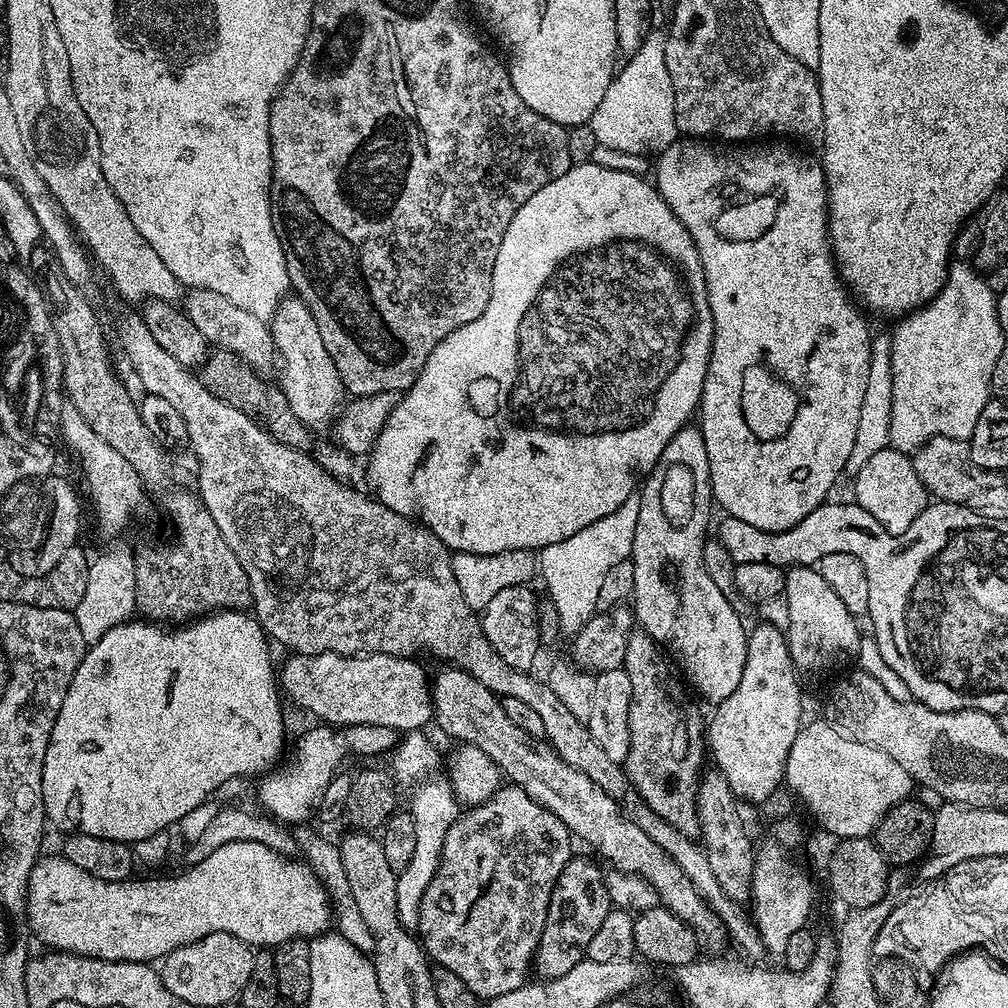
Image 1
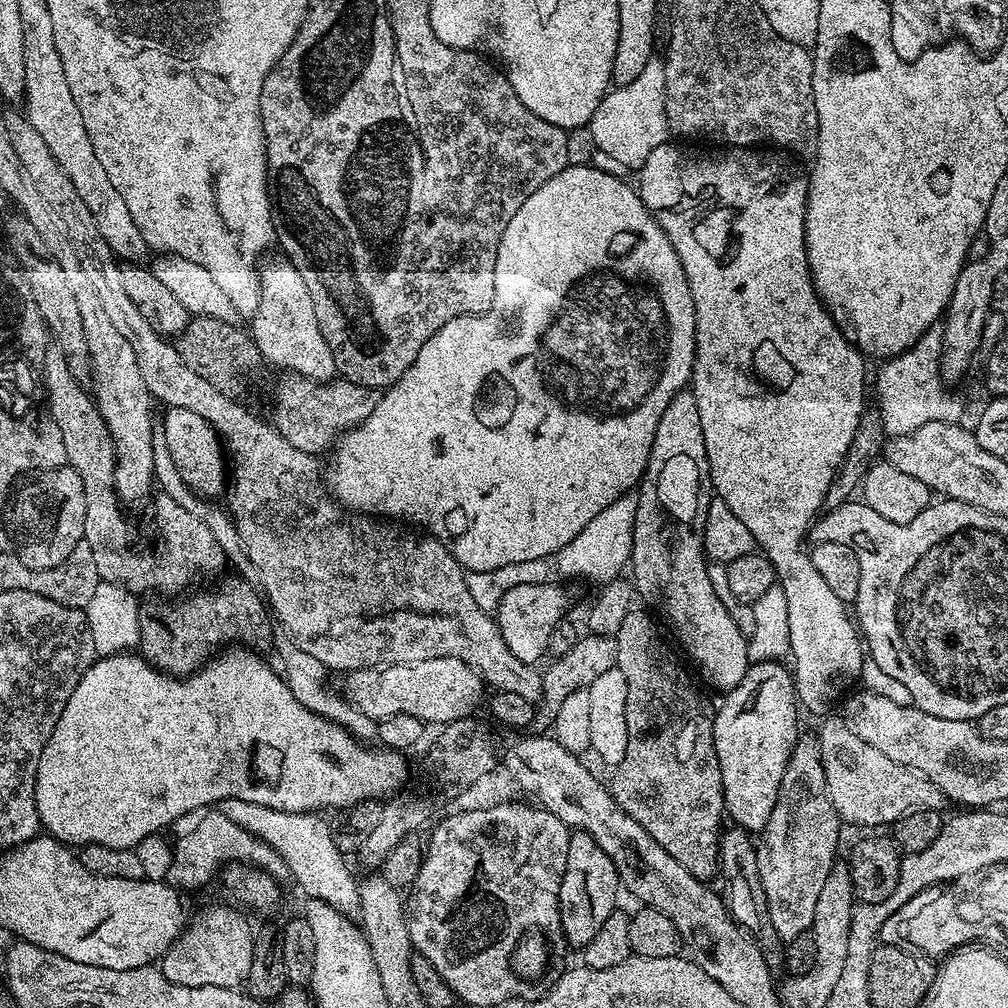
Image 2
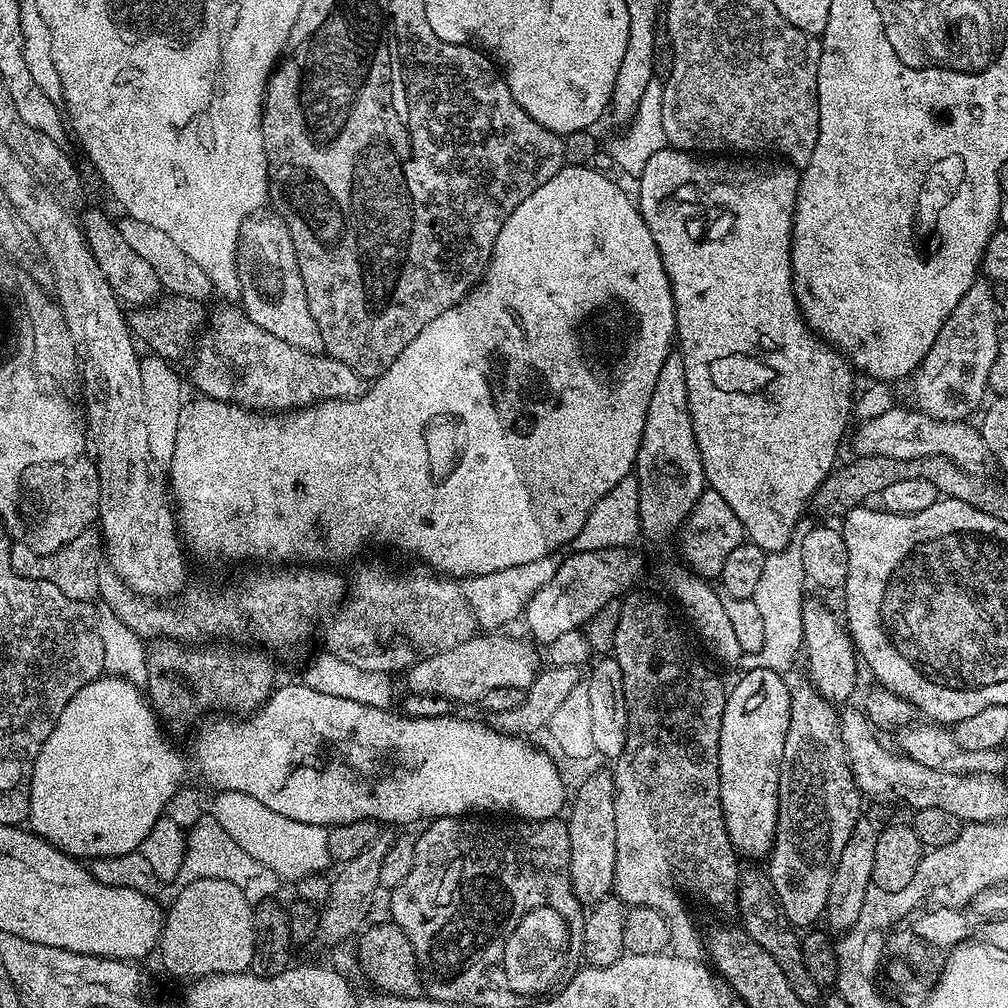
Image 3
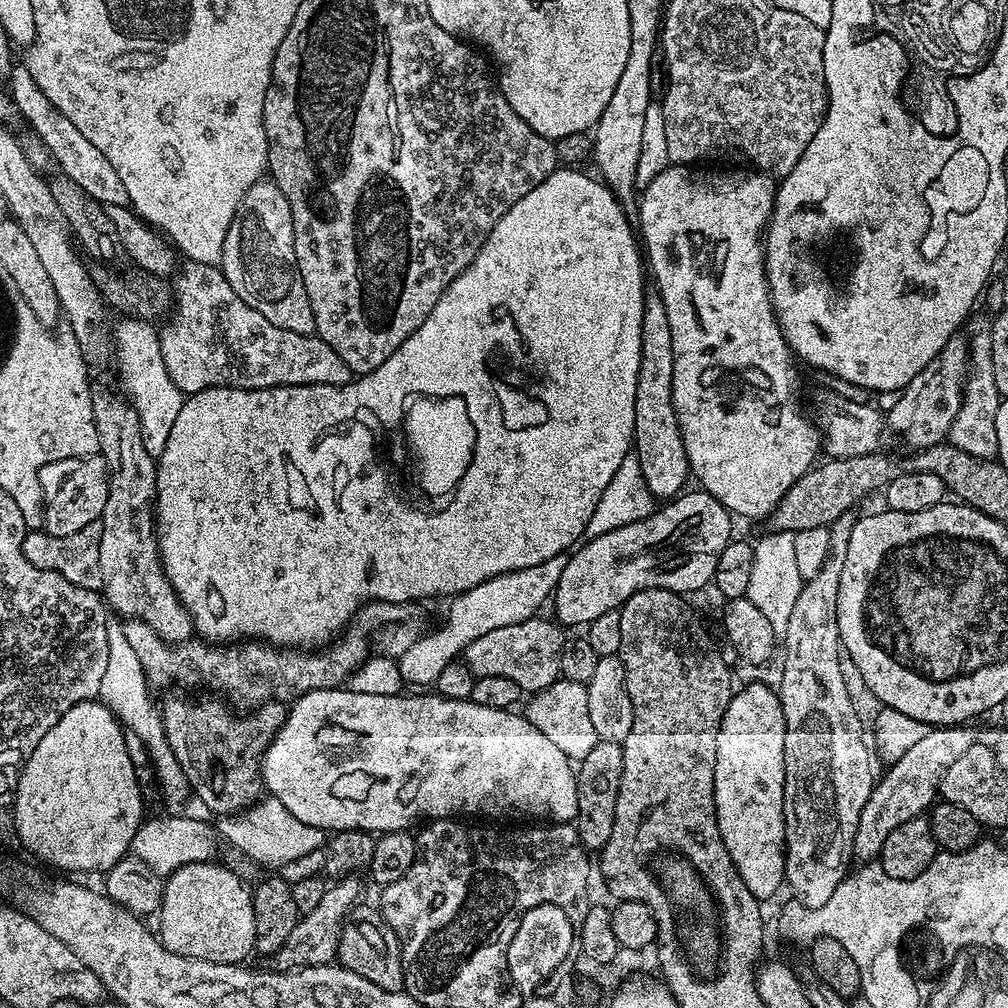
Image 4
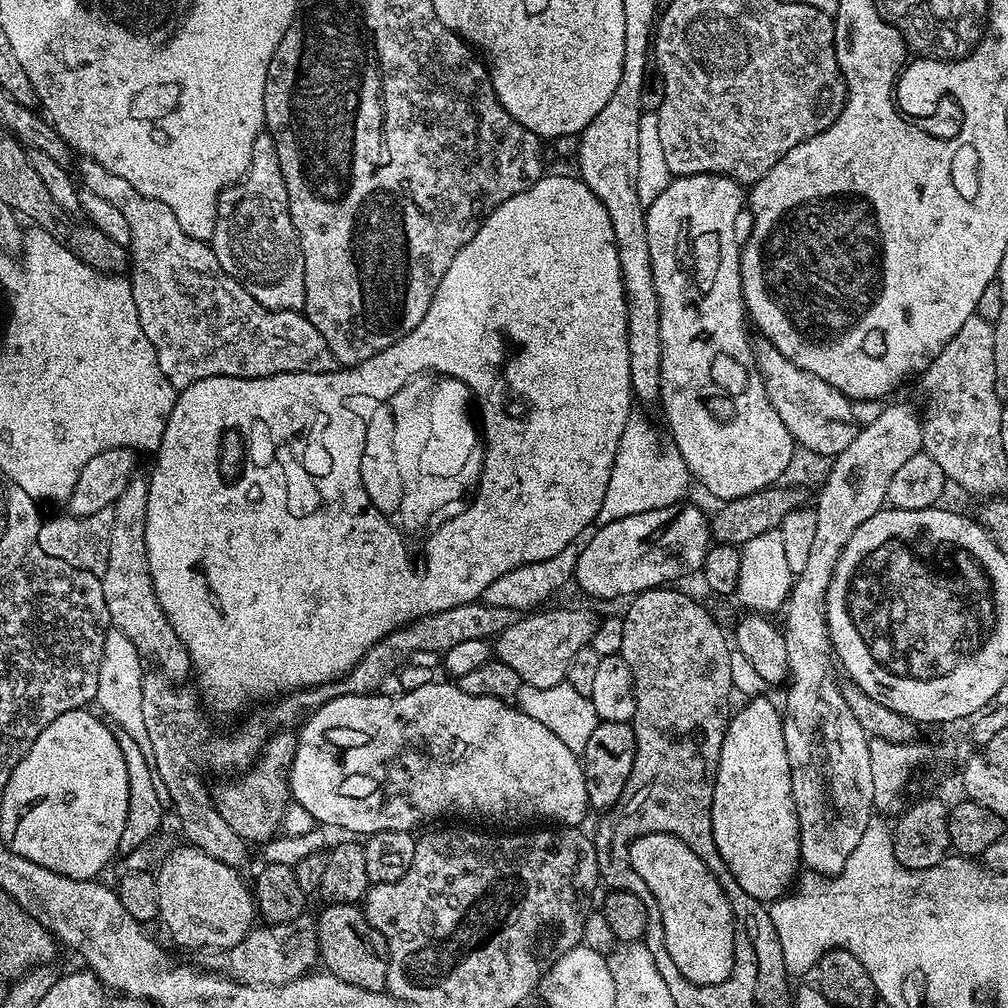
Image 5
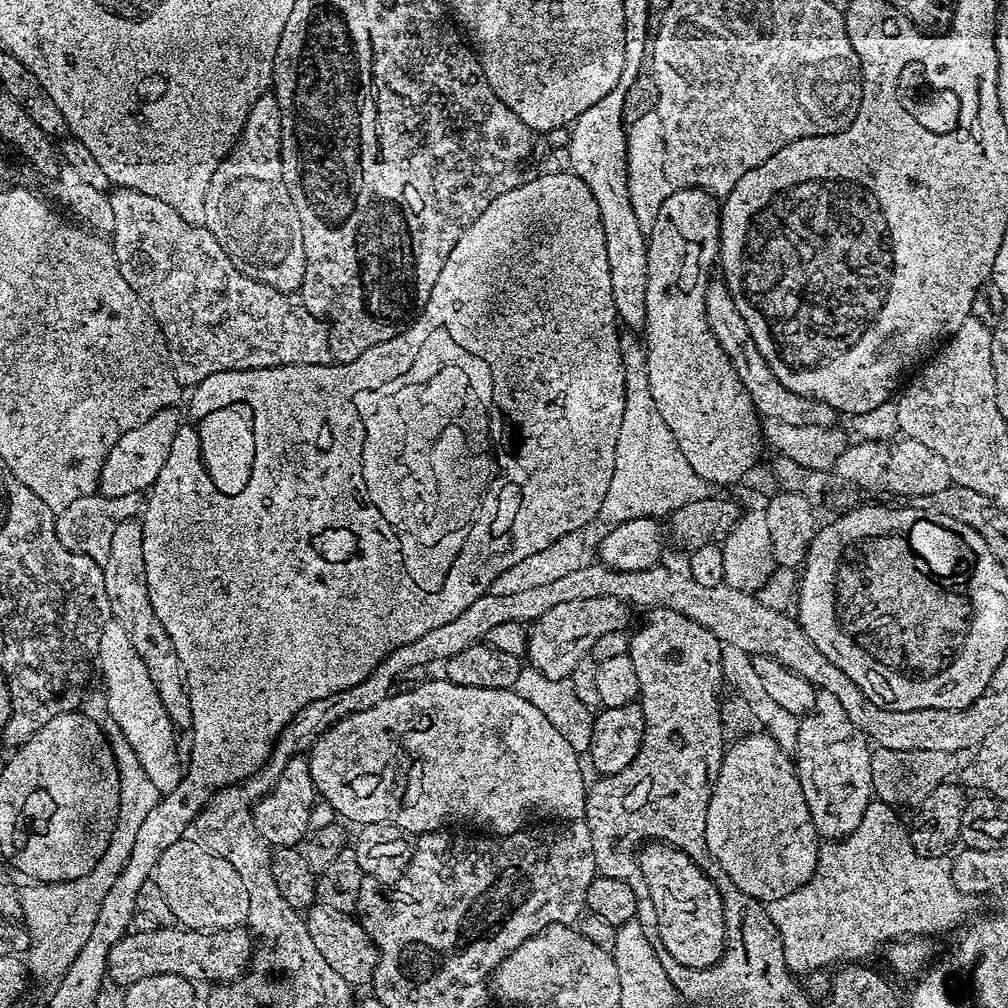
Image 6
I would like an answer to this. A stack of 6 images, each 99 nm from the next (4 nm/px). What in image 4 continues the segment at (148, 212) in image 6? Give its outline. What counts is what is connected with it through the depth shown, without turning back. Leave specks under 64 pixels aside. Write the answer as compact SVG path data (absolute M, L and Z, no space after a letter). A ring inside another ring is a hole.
M17 63L12 73L7 76L6 84L8 84L6 91L14 102L19 119L21 121L24 119L32 127L29 129L46 146L46 150L52 155L55 167L63 175L68 176L70 182L82 186L82 190L86 190L86 194L90 194L90 198L94 198L100 204L129 206L126 186L122 186L118 170L114 170L106 154L102 154L98 146L89 142L83 136L82 130L78 130L78 126L74 126L74 122L70 122L70 118L66 118L66 114L62 114L62 110L58 110L58 106L54 106L54 102L50 102L46 94L42 94L42 90L38 90L34 74L30 74L27 63ZM193 262L185 263L185 265L185 268L183 265L175 273L174 279L171 281L170 287L174 293L174 307L167 319L163 321L163 324L165 323L164 328L159 329L162 362L166 362L166 374L170 374L170 379L174 381L174 386L178 386L180 392L191 394L201 392L207 388L273 388L274 386L290 386L291 384L342 386L343 384L349 384L353 380L354 373L350 370L350 366L346 366L346 362L342 362L342 358L338 358L338 354L334 354L334 350L330 350L330 346L325 340L321 340L315 334L307 336L306 334L294 334L294 330L282 330L282 326L274 326L274 322L262 318L262 314L258 314L258 310L246 306L246 302L242 302L242 298L238 298L238 294L234 294L234 286L230 286L230 282L226 282L226 278L219 267L212 264L195 264Z

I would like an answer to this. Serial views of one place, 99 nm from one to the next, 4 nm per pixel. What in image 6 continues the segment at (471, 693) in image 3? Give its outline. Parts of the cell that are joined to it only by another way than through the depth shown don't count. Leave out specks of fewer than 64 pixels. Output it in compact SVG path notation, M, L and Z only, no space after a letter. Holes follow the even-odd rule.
M609 596L582 598L582 602L561 602L551 610L546 610L546 614L542 614L542 618L532 621L527 629L527 663L538 669L546 678L567 681L575 666L582 661L584 656L591 653L594 642L598 642L598 638L602 638L602 634L610 634L614 630L625 630L629 627L628 612L630 612L629 605L625 604L623 600Z

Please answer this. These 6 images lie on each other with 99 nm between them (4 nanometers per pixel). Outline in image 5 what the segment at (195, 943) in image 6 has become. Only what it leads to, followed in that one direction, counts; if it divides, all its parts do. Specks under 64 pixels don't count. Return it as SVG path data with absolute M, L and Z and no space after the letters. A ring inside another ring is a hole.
M305 914L294 918L289 924L256 926L251 932L229 948L207 953L203 967L207 971L237 980L239 984L285 984L294 982L299 976L311 973L320 960L320 947L316 933L316 921Z

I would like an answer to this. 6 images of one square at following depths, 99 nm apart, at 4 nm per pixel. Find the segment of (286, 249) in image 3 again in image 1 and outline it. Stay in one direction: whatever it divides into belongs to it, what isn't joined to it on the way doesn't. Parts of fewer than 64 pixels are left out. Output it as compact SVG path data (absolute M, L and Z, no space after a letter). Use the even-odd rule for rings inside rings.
M285 298L273 314L270 327L278 368L284 371L284 377L279 377L278 383L286 394L286 402L290 402L290 410L294 410L294 414L298 414L310 430L317 430L323 424L331 425L341 411L346 393L342 378L338 378L338 366L334 366L334 358L330 358L322 342L322 333L318 330L318 322L314 322L314 314L310 314L300 299Z

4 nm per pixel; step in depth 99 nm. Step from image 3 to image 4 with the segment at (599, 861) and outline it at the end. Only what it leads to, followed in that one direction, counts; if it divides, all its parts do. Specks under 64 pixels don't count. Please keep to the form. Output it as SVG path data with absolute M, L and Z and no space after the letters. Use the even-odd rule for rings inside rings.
M599 740L594 750L590 750L590 754L586 754L586 758L579 761L576 772L578 814L574 827L585 849L601 850L606 846L606 842L610 842L610 830L614 830L614 814L620 793L623 765L623 747L609 740Z

